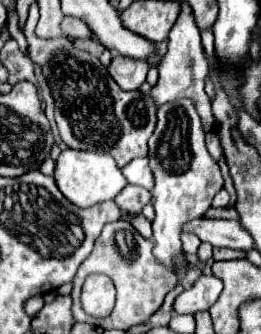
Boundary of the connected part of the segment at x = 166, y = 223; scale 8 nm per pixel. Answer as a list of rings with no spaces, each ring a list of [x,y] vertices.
[[[191,99],[171,101],[159,107],[157,127],[149,139],[149,159],[155,175],[153,207],[155,221],[152,221],[152,241],[155,241],[155,257],[173,269],[173,257],[182,251],[181,229],[187,221],[205,217],[215,193],[223,187],[223,177],[217,161],[205,147],[205,131]]]

